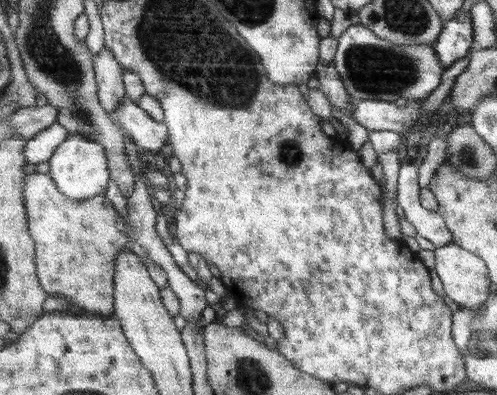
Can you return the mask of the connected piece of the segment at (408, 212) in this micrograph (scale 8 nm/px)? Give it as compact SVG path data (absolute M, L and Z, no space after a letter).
M397 175L396 203L399 208L402 208L405 220L413 226L419 236L429 240L434 248L452 242L452 234L445 228L439 212L431 212L423 208L418 201L418 194L399 194L399 190L407 190L407 188L413 188L413 184L407 184L403 178L399 182L399 175Z

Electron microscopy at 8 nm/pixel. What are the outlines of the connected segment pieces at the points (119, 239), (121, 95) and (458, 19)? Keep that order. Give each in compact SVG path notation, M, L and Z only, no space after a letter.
M49 174L26 176L27 224L36 242L38 277L43 290L58 294L94 315L111 317L116 314L116 260L131 238L125 219L113 209L105 193L77 200L63 194Z
M105 47L94 58L98 97L103 108L113 114L126 97L124 66L115 58L114 52Z
M458 9L451 21L442 24L441 32L431 44L444 70L456 60L469 54L472 25L468 12Z

